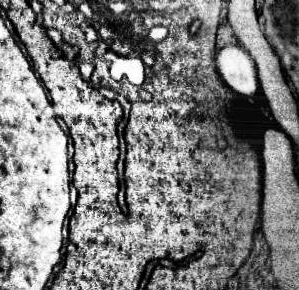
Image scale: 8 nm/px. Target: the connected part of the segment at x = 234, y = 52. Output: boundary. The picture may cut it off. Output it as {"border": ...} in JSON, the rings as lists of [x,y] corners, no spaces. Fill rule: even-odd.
{"border":[[[225,45],[223,49],[219,49],[215,63],[221,79],[235,93],[245,97],[251,97],[257,93],[259,81],[257,81],[255,61],[249,57],[249,53],[245,53],[241,45]]]}

